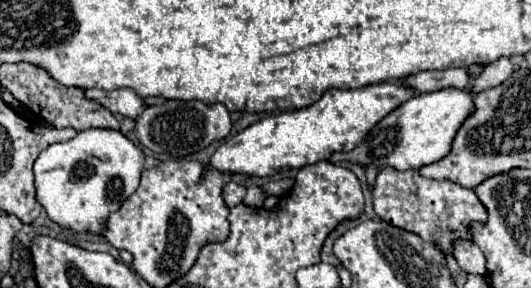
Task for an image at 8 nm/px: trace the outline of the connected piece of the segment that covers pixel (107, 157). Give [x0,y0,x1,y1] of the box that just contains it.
[35,128,145,234]

